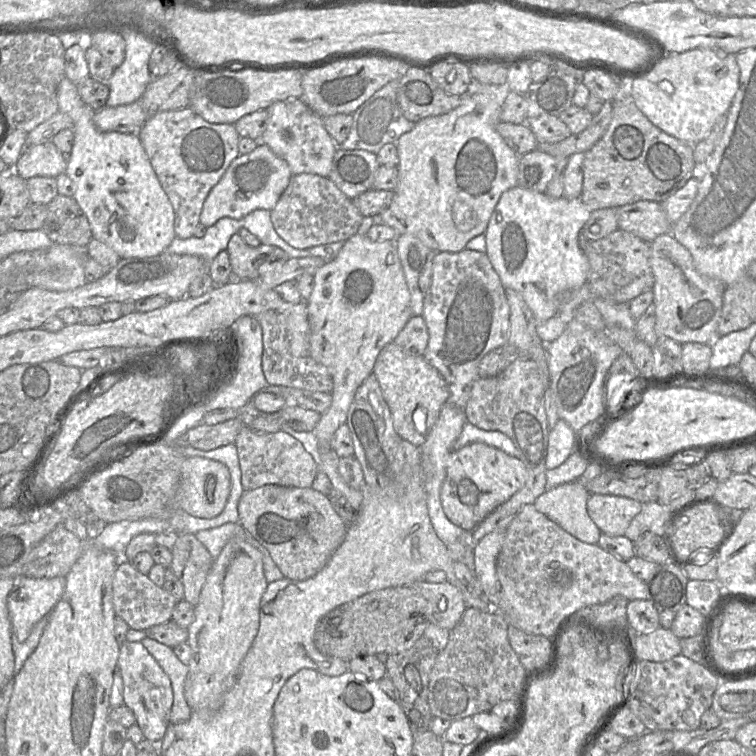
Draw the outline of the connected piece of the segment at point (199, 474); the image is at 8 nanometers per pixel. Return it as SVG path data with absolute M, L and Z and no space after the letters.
M186 457L181 466L181 480L175 505L197 518L214 518L224 509L230 494L230 474L221 462L204 457Z

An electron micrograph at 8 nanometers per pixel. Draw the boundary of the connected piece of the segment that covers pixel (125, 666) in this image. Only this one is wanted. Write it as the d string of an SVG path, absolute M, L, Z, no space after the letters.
M125 641L120 646L117 666L123 678L124 704L132 710L144 739L160 745L170 723L173 704L171 681L142 642Z

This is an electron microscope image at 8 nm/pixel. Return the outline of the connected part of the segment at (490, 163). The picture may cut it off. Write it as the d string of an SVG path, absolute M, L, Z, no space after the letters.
M472 82L471 88L461 96L461 103L455 109L438 116L426 117L414 127L402 134L396 141L399 162L397 165L397 184L393 189L393 197L389 206L378 216L378 222L393 228L396 237L401 234L410 234L418 238L424 245L435 252L459 252L466 248L468 241L485 233L490 216L503 192L518 185L518 155L505 143L497 133L495 126L500 121L500 108L503 104L503 91L505 88L497 88L492 85Z

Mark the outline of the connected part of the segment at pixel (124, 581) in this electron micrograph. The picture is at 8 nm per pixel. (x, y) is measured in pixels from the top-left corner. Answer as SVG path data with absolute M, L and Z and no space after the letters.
M131 562L119 564L112 582L113 606L116 617L123 619L130 629L145 631L171 620L172 612L179 602L162 587L154 584L148 575L136 570Z

